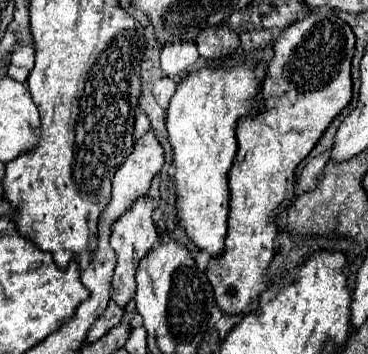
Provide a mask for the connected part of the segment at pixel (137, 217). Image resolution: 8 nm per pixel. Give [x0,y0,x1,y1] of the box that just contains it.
[109,197,157,307]

